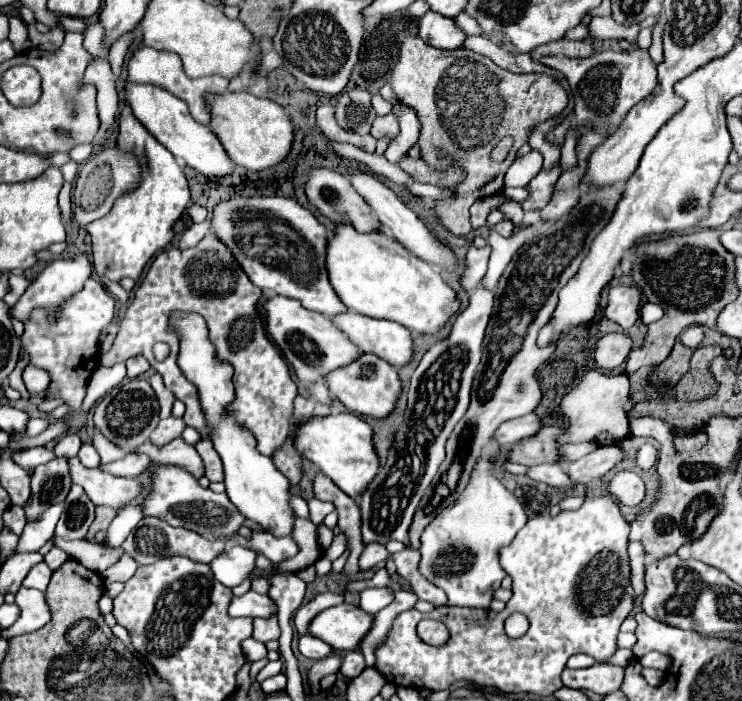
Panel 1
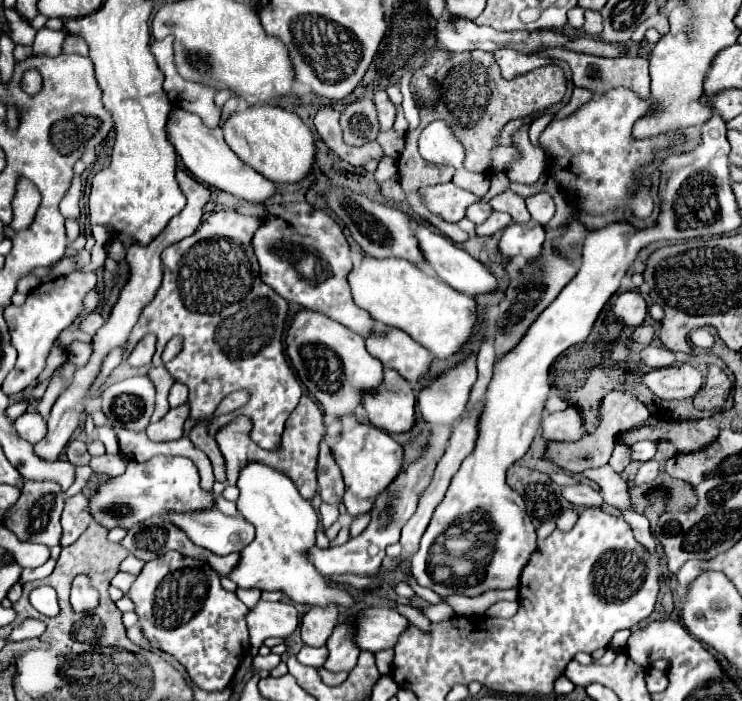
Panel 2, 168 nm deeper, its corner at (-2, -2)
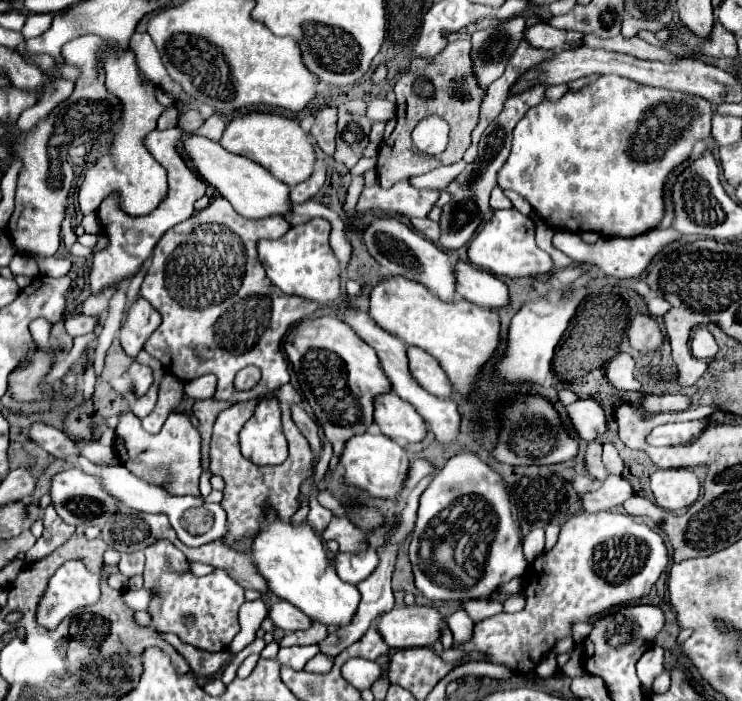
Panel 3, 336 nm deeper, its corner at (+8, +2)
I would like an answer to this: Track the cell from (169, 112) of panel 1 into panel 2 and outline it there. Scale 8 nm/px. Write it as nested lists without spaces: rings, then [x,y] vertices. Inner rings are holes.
[[[174,108],[170,112],[170,118],[168,118],[168,136],[178,152],[178,156],[182,158],[184,166],[190,170],[190,174],[200,180],[200,182],[206,182],[222,192],[228,192],[240,200],[246,200],[246,202],[252,202],[252,204],[264,204],[268,198],[272,198],[278,188],[272,180],[264,178],[260,172],[256,172],[252,166],[244,164],[230,148],[228,144],[224,142],[222,138],[222,130],[220,128],[206,128],[198,116],[186,112],[186,110],[180,110],[180,108]]]

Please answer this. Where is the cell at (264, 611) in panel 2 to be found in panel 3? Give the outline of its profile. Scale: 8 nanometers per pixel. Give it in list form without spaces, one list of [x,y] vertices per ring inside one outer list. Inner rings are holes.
[[[280,600],[268,608],[268,618],[276,628],[282,628],[284,632],[296,632],[296,630],[306,630],[310,626],[310,618],[292,606],[286,600]]]

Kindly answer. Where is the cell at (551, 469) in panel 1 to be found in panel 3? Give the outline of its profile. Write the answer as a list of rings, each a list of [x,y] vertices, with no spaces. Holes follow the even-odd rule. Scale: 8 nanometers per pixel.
[[[608,476],[604,480],[602,488],[596,492],[586,492],[582,496],[582,502],[584,502],[586,512],[602,512],[602,510],[618,508],[632,494],[634,492],[632,492],[630,484],[622,476]]]

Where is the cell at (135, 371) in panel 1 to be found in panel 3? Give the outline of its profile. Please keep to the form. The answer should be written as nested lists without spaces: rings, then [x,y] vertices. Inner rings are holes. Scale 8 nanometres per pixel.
[[[138,298],[138,302],[130,306],[128,316],[120,328],[122,350],[128,356],[136,358],[136,354],[144,348],[146,338],[150,338],[150,334],[156,330],[158,324],[160,314],[144,298]]]

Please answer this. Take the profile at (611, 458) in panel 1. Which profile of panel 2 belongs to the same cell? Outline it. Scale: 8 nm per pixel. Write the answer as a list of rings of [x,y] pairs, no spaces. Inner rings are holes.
[[[642,440],[642,442],[636,442],[636,444],[632,446],[632,456],[630,456],[630,460],[652,460],[656,452],[658,452],[658,442]]]

